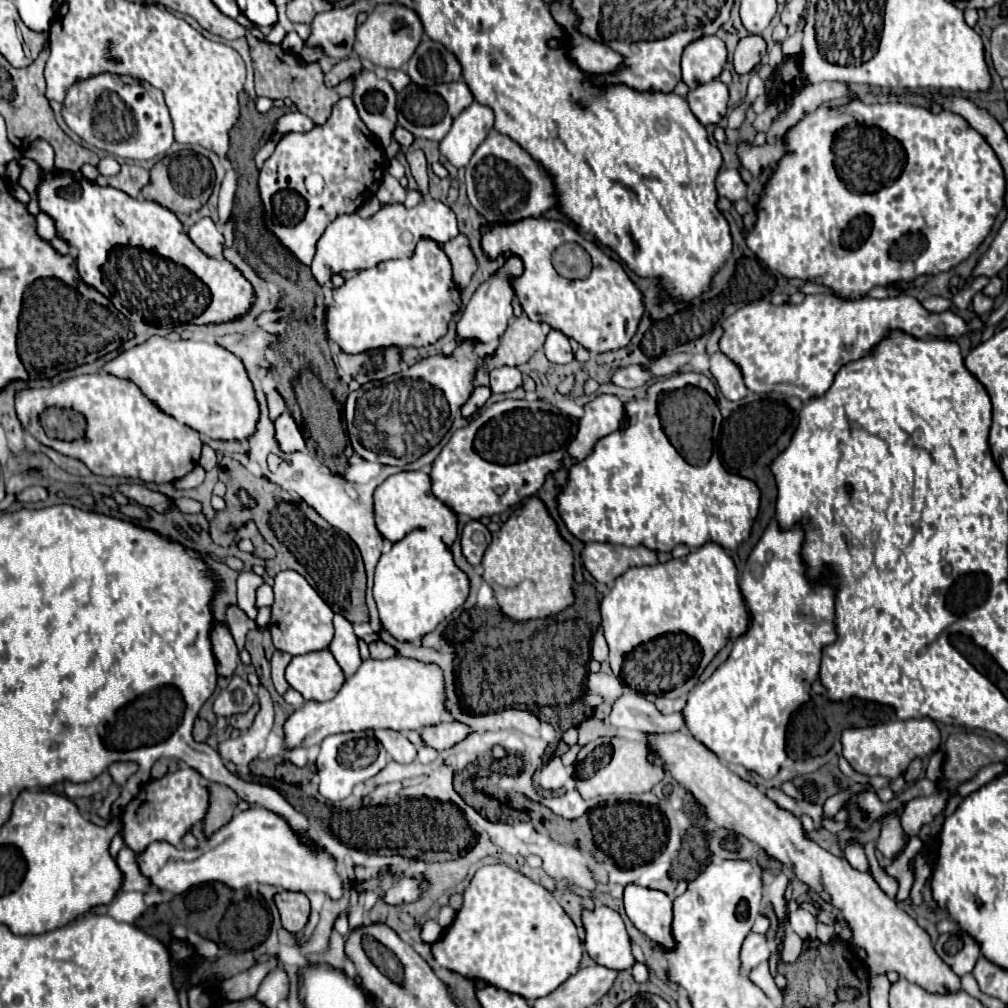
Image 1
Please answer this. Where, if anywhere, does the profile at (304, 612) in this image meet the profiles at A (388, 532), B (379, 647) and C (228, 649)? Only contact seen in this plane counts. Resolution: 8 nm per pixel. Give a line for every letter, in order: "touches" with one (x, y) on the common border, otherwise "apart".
A: apart
B: apart
C: apart

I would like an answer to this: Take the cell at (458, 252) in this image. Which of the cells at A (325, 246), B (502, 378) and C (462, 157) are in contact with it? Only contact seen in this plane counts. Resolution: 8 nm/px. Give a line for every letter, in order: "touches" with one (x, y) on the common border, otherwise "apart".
A: touches (450, 239)
B: apart
C: apart

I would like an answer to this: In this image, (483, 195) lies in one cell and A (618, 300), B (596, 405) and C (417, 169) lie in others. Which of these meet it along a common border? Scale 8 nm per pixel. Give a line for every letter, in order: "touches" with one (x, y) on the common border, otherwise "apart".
A: touches (514, 221)
B: apart
C: apart

